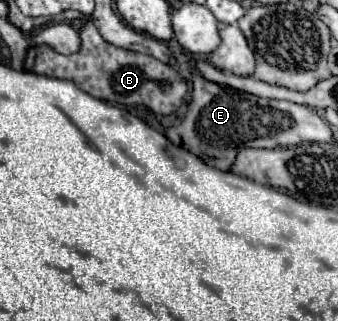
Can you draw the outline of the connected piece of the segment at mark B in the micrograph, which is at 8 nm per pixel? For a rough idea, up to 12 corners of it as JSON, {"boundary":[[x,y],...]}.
{"boundary":[[79,27],[81,49],[29,49],[23,69],[117,105],[171,115],[187,83],[151,55]]}

